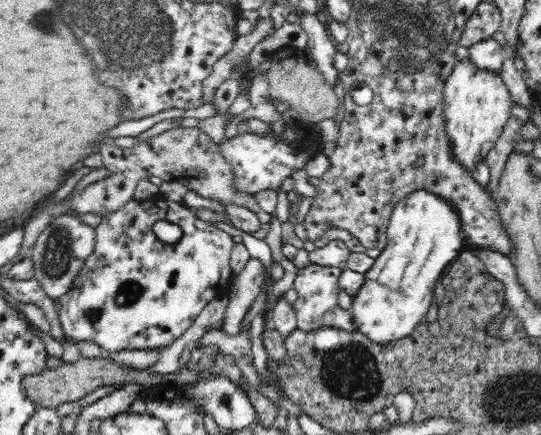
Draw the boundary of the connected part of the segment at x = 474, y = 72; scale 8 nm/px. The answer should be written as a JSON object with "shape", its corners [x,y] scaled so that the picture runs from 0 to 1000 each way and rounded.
{"shape":[[[869,131],[856,133],[835,156],[819,200],[819,253],[824,306],[835,326],[835,349],[854,377],[874,386],[880,368],[896,366],[913,326],[945,271],[950,241],[935,189],[921,166],[887,159]]]}

